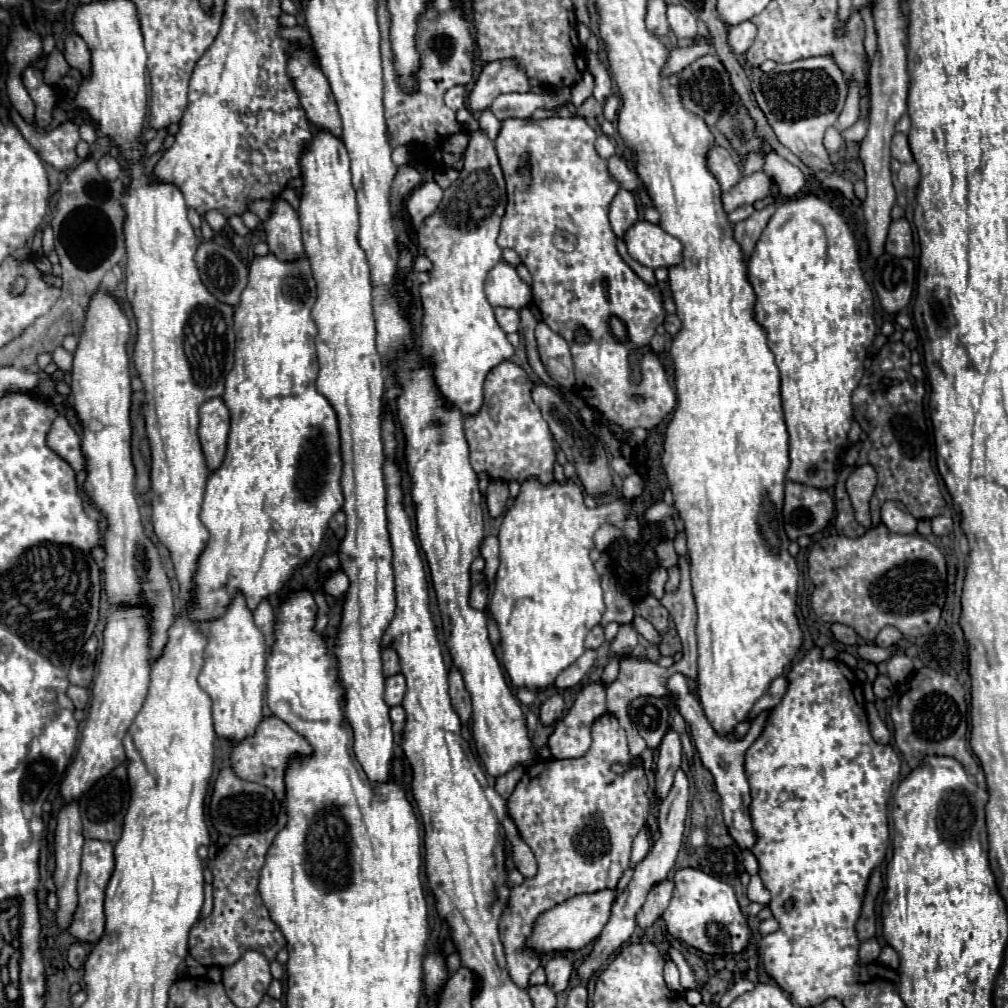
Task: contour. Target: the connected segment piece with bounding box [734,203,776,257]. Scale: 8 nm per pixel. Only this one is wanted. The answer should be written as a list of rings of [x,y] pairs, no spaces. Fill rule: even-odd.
[[[770,203],[762,211],[754,211],[746,221],[736,223],[736,231],[734,231],[736,241],[742,245],[742,251],[746,253],[746,257],[750,257],[750,253],[754,251],[754,245],[756,245],[758,237],[762,235],[764,227],[774,211],[776,211],[776,203]]]

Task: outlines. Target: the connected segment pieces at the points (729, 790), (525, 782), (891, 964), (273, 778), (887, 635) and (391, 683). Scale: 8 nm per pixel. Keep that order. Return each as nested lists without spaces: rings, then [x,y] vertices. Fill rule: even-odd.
[[[674,673],[668,683],[668,697],[672,699],[672,705],[680,711],[680,715],[684,717],[686,725],[692,729],[692,739],[694,739],[694,745],[700,753],[700,759],[702,763],[712,771],[714,775],[714,781],[716,781],[716,791],[722,799],[722,813],[724,813],[724,823],[732,835],[732,839],[740,845],[740,849],[752,849],[752,845],[756,843],[756,835],[754,835],[754,829],[752,829],[752,821],[750,821],[750,789],[748,789],[748,779],[744,775],[744,753],[746,749],[756,741],[756,737],[762,733],[762,727],[764,727],[764,721],[766,721],[766,713],[760,713],[758,719],[752,723],[748,735],[742,739],[742,741],[728,741],[724,735],[716,733],[714,727],[710,725],[710,721],[706,719],[698,699],[690,693],[688,685],[686,685],[686,677],[682,673]]]
[[[604,713],[592,725],[592,745],[578,759],[542,759],[530,765],[524,777],[518,781],[514,793],[508,797],[508,813],[518,827],[520,837],[532,849],[538,861],[538,873],[532,879],[524,879],[522,885],[512,887],[508,895],[508,907],[500,917],[500,939],[504,943],[508,975],[518,987],[530,987],[528,979],[532,971],[538,969],[538,959],[534,953],[524,949],[524,939],[530,937],[530,931],[540,913],[552,909],[566,899],[580,893],[596,893],[602,887],[616,889],[622,873],[628,869],[632,841],[638,831],[646,825],[646,819],[652,809],[652,799],[648,795],[646,769],[642,759],[634,759],[628,751],[626,731],[620,727],[618,719],[610,713]],[[620,763],[630,767],[624,775],[616,775],[612,765]]]
[[[886,944],[886,945],[884,945],[884,947],[882,947],[878,960],[883,965],[885,965],[891,969],[894,969],[894,970],[897,970],[900,965],[900,960],[899,960],[898,954],[888,944]]]
[[[266,717],[260,721],[256,727],[256,733],[252,737],[246,737],[242,741],[232,741],[232,751],[230,751],[230,763],[234,773],[244,779],[244,781],[254,781],[260,783],[268,789],[274,791],[278,801],[284,801],[284,769],[288,765],[288,759],[296,753],[310,755],[312,747],[308,741],[298,735],[294,729],[290,729],[284,721],[272,717]]]
[[[884,627],[876,637],[876,645],[878,647],[890,647],[890,645],[898,643],[900,637],[902,637],[902,633],[896,627]]]
[[[394,675],[394,677],[388,677],[386,679],[386,691],[384,691],[384,701],[388,707],[396,707],[396,705],[402,705],[402,699],[404,699],[404,693],[406,693],[406,681],[404,681],[404,675]]]

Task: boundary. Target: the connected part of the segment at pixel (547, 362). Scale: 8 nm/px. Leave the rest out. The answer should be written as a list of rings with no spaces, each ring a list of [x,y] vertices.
[[[540,321],[536,327],[536,341],[538,341],[538,351],[548,375],[558,385],[572,389],[574,365],[570,357],[570,345],[558,333],[554,333],[544,321]]]

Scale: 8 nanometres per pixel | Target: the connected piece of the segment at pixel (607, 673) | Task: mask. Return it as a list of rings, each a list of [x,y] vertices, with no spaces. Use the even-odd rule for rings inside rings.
[[[610,659],[608,665],[606,665],[604,671],[602,671],[600,683],[604,683],[604,685],[608,687],[612,681],[616,681],[616,677],[618,677],[618,663],[616,663],[616,659]]]

